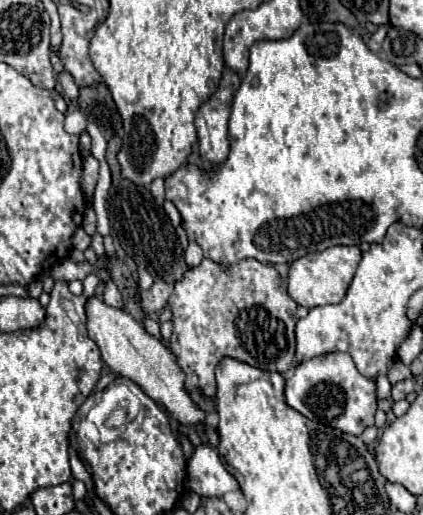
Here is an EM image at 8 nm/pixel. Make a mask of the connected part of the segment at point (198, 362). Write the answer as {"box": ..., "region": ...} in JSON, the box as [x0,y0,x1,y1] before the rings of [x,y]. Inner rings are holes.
{"box":[169,259,297,399],"region":[[[203,259],[201,265],[191,267],[181,281],[175,283],[169,297],[169,307],[173,313],[173,335],[171,351],[185,373],[185,389],[191,393],[199,389],[205,397],[215,399],[215,367],[221,357],[233,357],[245,361],[247,365],[261,367],[267,373],[287,373],[295,361],[295,323],[297,323],[297,303],[287,295],[287,281],[281,279],[273,265],[259,263],[255,259],[245,259],[231,271],[223,271],[217,263]]]}

